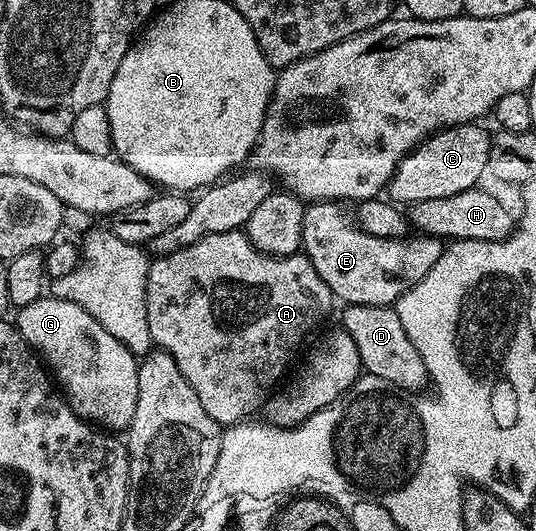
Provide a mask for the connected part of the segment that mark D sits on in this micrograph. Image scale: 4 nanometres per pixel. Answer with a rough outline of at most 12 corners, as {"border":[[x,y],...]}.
{"border":[[343,306],[363,372],[421,392],[424,357],[393,306]]}

